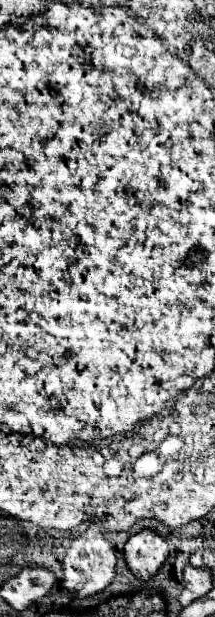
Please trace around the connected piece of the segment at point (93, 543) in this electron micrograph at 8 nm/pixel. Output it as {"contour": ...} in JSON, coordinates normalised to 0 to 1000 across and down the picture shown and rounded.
{"contour":[[[419,849],[400,862],[381,862],[307,891],[298,904],[298,940],[288,950],[326,959],[353,959],[363,969],[400,969],[428,963],[474,959],[540,934],[540,891],[493,875],[484,862],[456,856],[456,849]]]}

